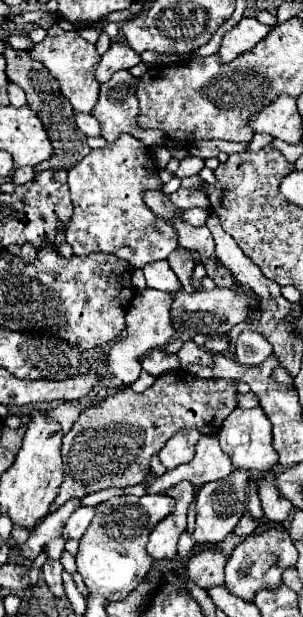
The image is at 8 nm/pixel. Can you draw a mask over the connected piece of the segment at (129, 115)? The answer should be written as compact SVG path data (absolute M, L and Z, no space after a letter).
M118 71L114 73L114 77L108 83L100 85L100 99L92 111L92 115L100 121L100 129L102 129L102 137L106 141L114 141L120 133L130 133L132 137L140 139L146 147L152 147L156 143L166 141L164 133L158 133L158 129L138 129L138 101L136 101L136 93L134 93L134 77L128 71Z

